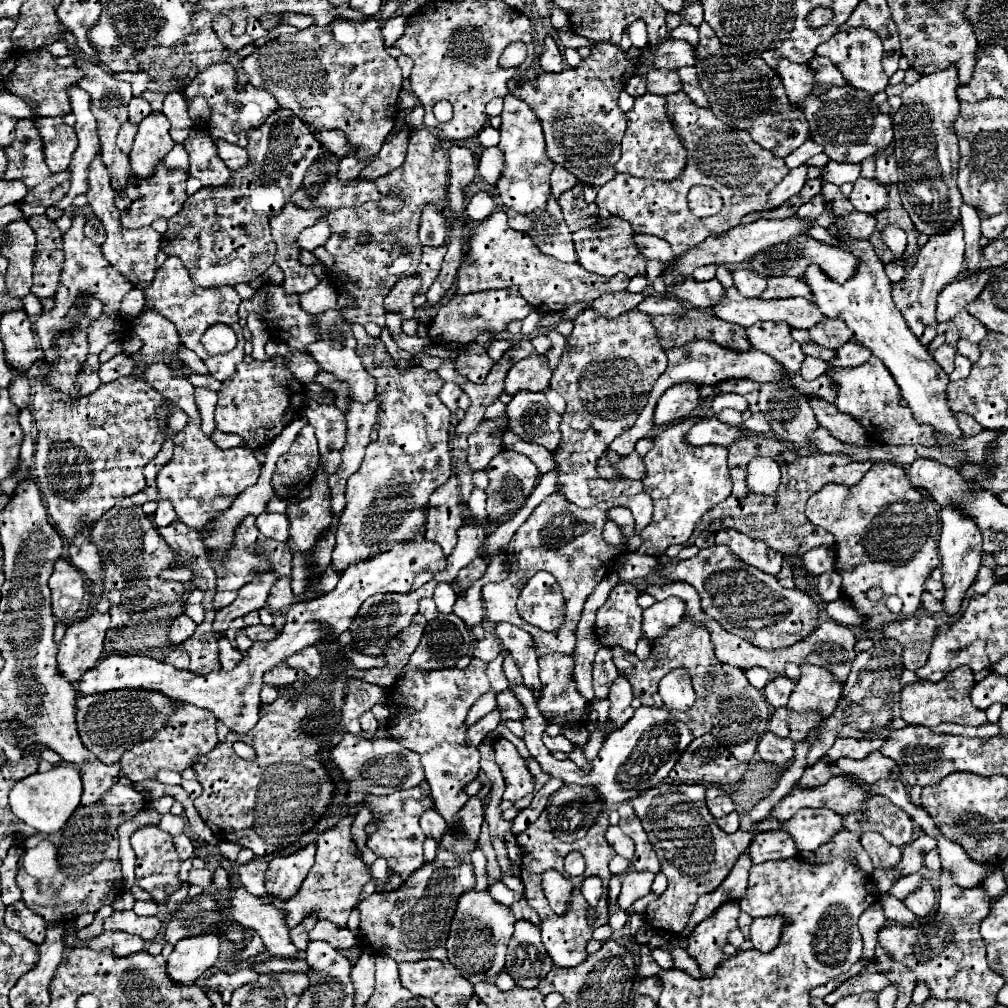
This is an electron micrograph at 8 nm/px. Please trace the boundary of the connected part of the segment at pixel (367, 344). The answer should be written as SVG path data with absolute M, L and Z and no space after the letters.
M354 324L352 334L358 340L356 352L368 370L378 380L378 396L384 396L384 404L380 404L380 420L378 420L378 440L370 442L366 446L366 456L360 464L360 468L348 478L346 486L346 508L342 510L338 530L336 530L336 546L332 552L332 566L334 570L342 572L350 564L360 562L368 556L376 556L378 552L386 552L396 544L396 540L408 540L420 524L424 524L424 514L420 508L428 504L428 496L444 484L452 474L452 458L448 448L448 428L452 414L450 410L440 402L438 390L442 388L444 380L438 376L438 372L428 372L422 366L414 366L406 372L396 370L392 364L394 360L386 352L384 344L380 340L368 338L364 332L364 326Z

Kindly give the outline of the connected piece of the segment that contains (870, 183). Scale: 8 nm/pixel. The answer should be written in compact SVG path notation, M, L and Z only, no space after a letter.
M858 178L852 192L852 206L860 212L878 214L888 202L888 190L876 180Z

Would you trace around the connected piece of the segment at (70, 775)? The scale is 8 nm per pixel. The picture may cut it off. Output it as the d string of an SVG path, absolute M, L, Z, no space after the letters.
M58 764L44 774L36 772L16 782L16 786L10 792L10 808L28 826L36 828L42 834L52 834L58 832L72 816L72 812L80 804L80 796L82 796L82 780L78 770L70 764Z

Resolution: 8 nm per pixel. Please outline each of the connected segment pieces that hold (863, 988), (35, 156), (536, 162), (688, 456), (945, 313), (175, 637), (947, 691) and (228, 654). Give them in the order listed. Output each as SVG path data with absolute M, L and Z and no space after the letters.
M870 960L870 962L866 964L866 968L864 968L858 976L852 976L852 978L848 978L846 982L842 982L832 994L828 994L828 996L824 998L824 1002L832 1006L832 1004L836 1004L840 998L844 998L844 996L848 996L848 994L880 992L880 990L884 990L884 988L890 986L890 984L892 984L892 982L886 978L886 974L878 970L876 960Z
M18 120L16 122L16 140L12 146L6 148L6 156L8 156L8 168L4 178L12 180L12 178L20 178L26 186L28 186L28 196L24 196L24 202L34 202L34 204L42 204L42 206L52 206L58 200L62 200L62 196L68 192L70 188L70 172L50 172L46 166L42 138L34 126L32 120Z
M511 94L504 97L498 148L506 156L506 168L496 186L504 206L518 214L528 214L538 208L544 208L550 198L550 172L554 168L554 162L546 156L544 132L542 132L540 120L524 100Z
M690 416L686 420L672 422L652 438L652 450L644 456L646 476L642 478L642 484L644 492L654 500L654 518L640 532L622 530L626 538L636 534L642 536L642 544L638 548L640 554L662 556L670 544L684 544L700 518L710 508L724 502L732 492L732 480L726 464L726 448L716 444L692 446L686 442L686 432L700 420L702 416Z
M980 272L976 276L968 276L958 282L948 284L938 294L938 310L936 310L938 324L952 320L960 310L964 310L968 304L972 304L984 290L988 278L990 278L988 272Z
M186 614L176 616L176 618L172 620L172 626L170 626L170 642L172 642L172 644L184 642L186 638L192 636L194 628L196 628L196 624L194 624L192 618L188 618Z
M956 668L946 678L940 682L928 682L920 680L914 684L908 684L900 692L900 708L902 708L902 718L908 724L920 724L920 726L936 726L940 722L954 722L954 724L964 724L964 726L984 726L988 724L986 712L974 708L970 700L970 690L974 686L972 670L970 668Z
M222 634L218 636L218 646L220 646L218 656L220 656L220 664L222 664L222 668L224 668L224 670L232 670L232 668L240 662L242 652L236 650L236 648L232 648L230 640L228 640L226 636L222 636Z

